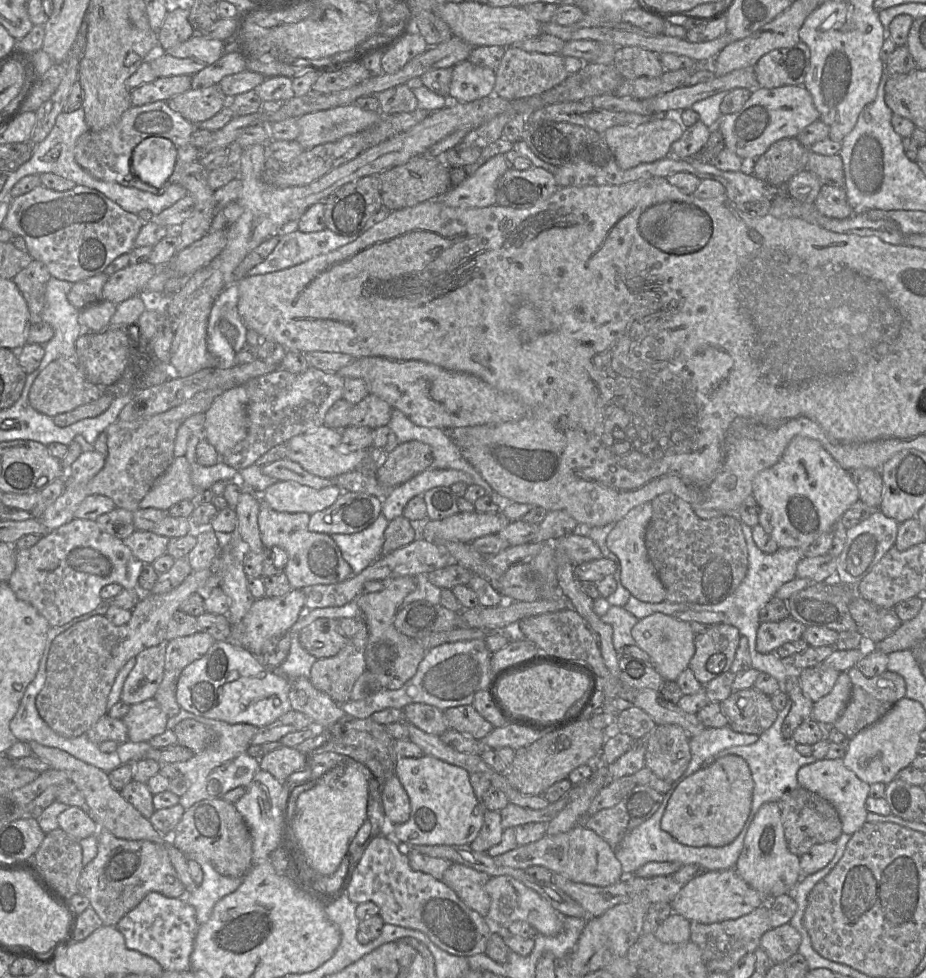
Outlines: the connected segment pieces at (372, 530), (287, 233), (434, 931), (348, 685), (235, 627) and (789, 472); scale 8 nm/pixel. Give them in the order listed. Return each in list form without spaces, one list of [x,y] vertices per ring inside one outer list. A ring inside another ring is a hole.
[[[380,514],[371,526],[358,533],[331,535],[354,574],[359,574],[382,556],[389,522]]]
[[[382,207],[376,214],[374,214],[367,223],[355,234],[351,236],[341,236],[331,230],[325,228],[319,232],[310,232],[303,233],[298,228],[296,229],[286,229],[282,231],[280,235],[280,240],[275,249],[271,254],[260,264],[254,266],[246,276],[257,276],[263,275],[271,272],[280,271],[292,266],[296,266],[303,262],[306,262],[316,256],[321,254],[327,254],[331,251],[334,251],[348,243],[351,243],[357,240],[365,232],[371,229],[374,225],[381,222],[391,211],[386,210],[385,207]]]
[[[376,836],[352,873],[347,886],[351,901],[357,905],[375,903],[384,923],[421,931],[449,954],[472,957],[485,953],[488,937],[494,928],[489,920],[470,909],[443,881],[414,871],[407,853],[385,836]]]
[[[361,617],[357,633],[333,657],[317,659],[310,671],[312,685],[328,694],[341,705],[350,700],[354,683],[367,669],[365,649],[368,642],[368,628]]]
[[[291,589],[281,597],[255,599],[249,611],[238,623],[231,624],[228,641],[242,647],[260,659],[266,641],[289,632],[305,611],[306,596],[302,589]]]
[[[803,436],[795,437],[776,464],[755,476],[752,489],[759,507],[759,525],[779,548],[798,548],[803,552],[820,535],[833,530],[845,511],[859,500],[859,491],[849,471],[842,468],[820,442]]]

